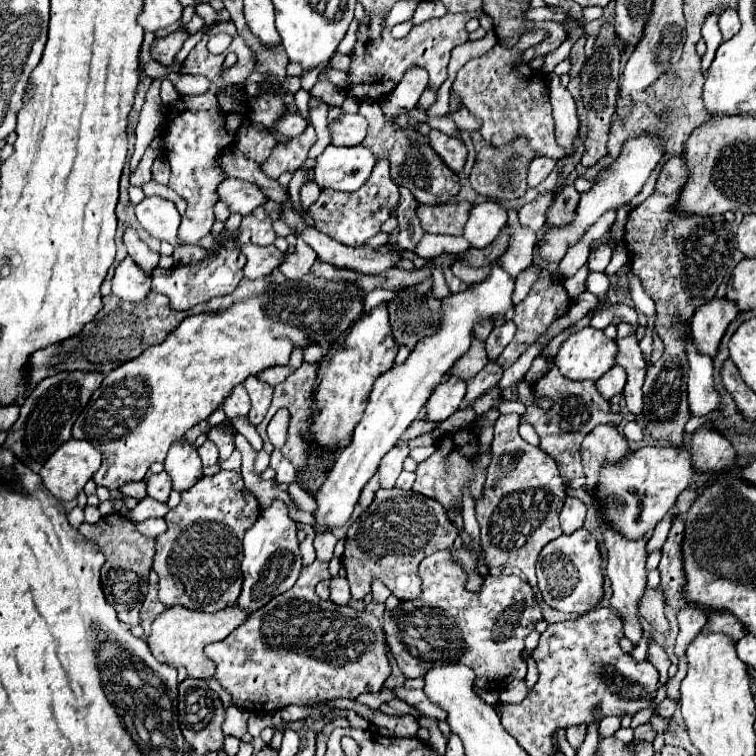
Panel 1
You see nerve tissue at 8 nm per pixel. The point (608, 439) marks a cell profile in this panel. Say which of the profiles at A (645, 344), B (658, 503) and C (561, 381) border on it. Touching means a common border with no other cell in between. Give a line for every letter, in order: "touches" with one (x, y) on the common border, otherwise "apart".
A: apart
B: touches (600, 467)
C: touches (583, 440)

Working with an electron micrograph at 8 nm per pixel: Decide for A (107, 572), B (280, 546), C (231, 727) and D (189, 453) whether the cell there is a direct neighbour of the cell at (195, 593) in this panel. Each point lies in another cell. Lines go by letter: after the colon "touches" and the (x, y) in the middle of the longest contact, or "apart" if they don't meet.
A: touches (154, 553)
B: touches (242, 556)
C: apart
D: touches (193, 484)

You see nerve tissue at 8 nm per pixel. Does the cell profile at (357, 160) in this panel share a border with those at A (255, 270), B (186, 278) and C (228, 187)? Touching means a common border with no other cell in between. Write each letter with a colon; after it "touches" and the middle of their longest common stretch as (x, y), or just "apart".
A: apart
B: apart
C: apart

